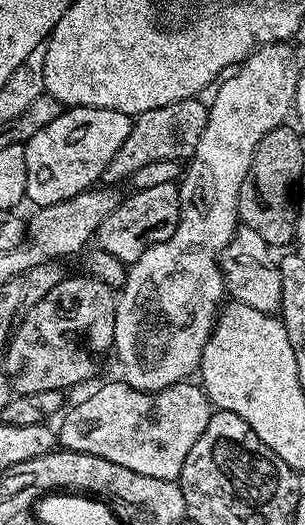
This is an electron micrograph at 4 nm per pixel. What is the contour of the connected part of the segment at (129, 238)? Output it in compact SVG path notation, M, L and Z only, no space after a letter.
M176 182L136 189L131 195L124 196L117 209L101 223L97 234L98 248L124 263L141 259L149 247L169 239L172 228L179 221L179 187Z

